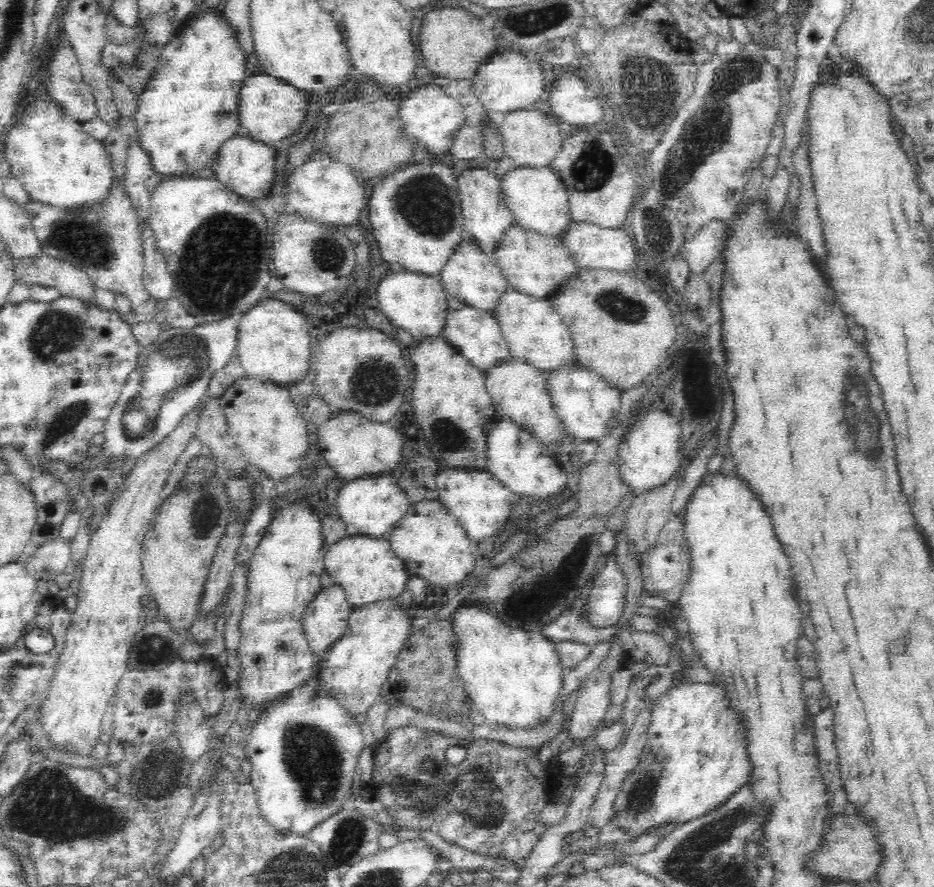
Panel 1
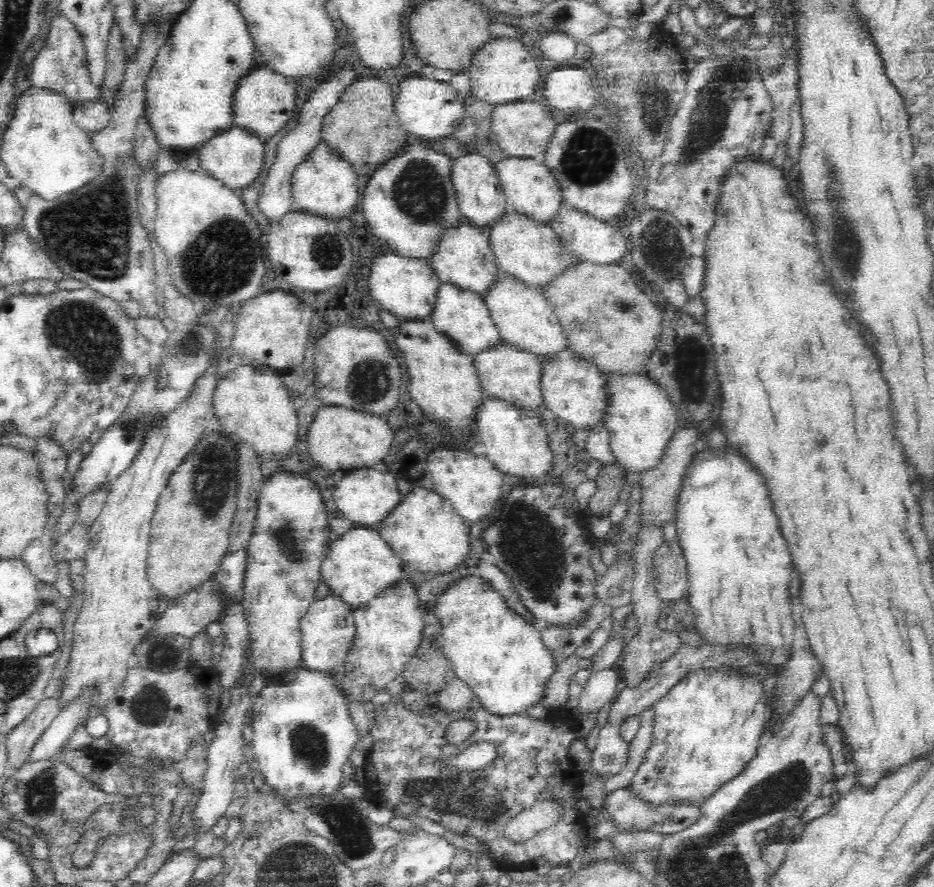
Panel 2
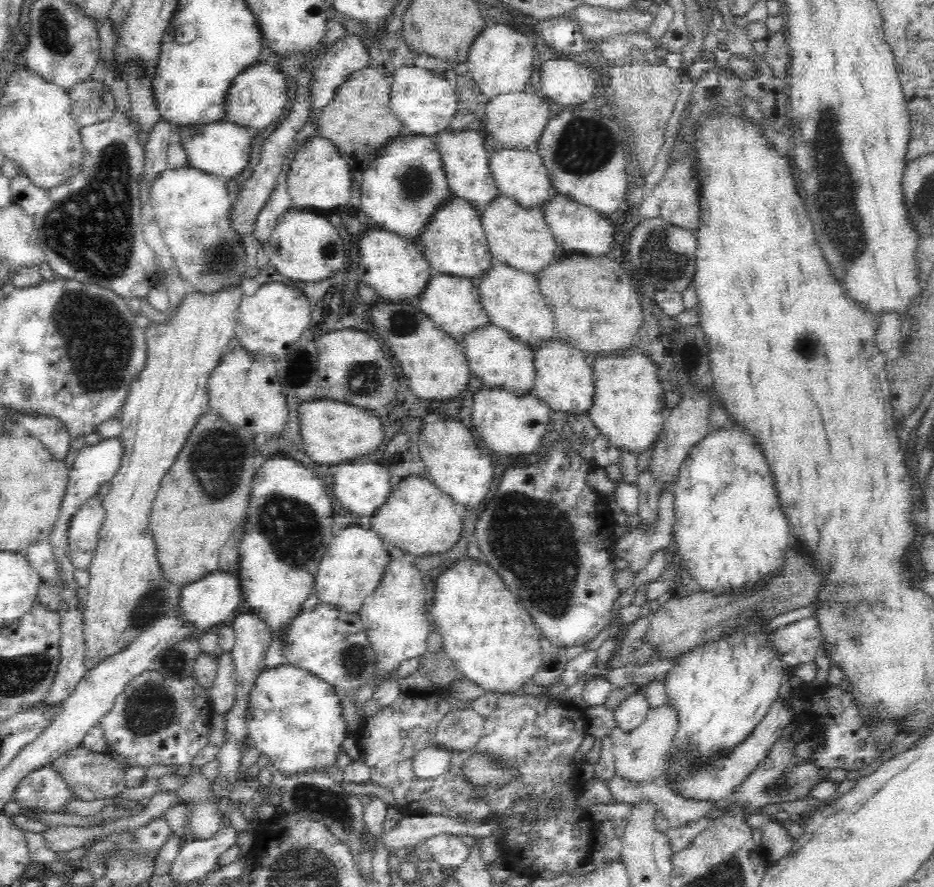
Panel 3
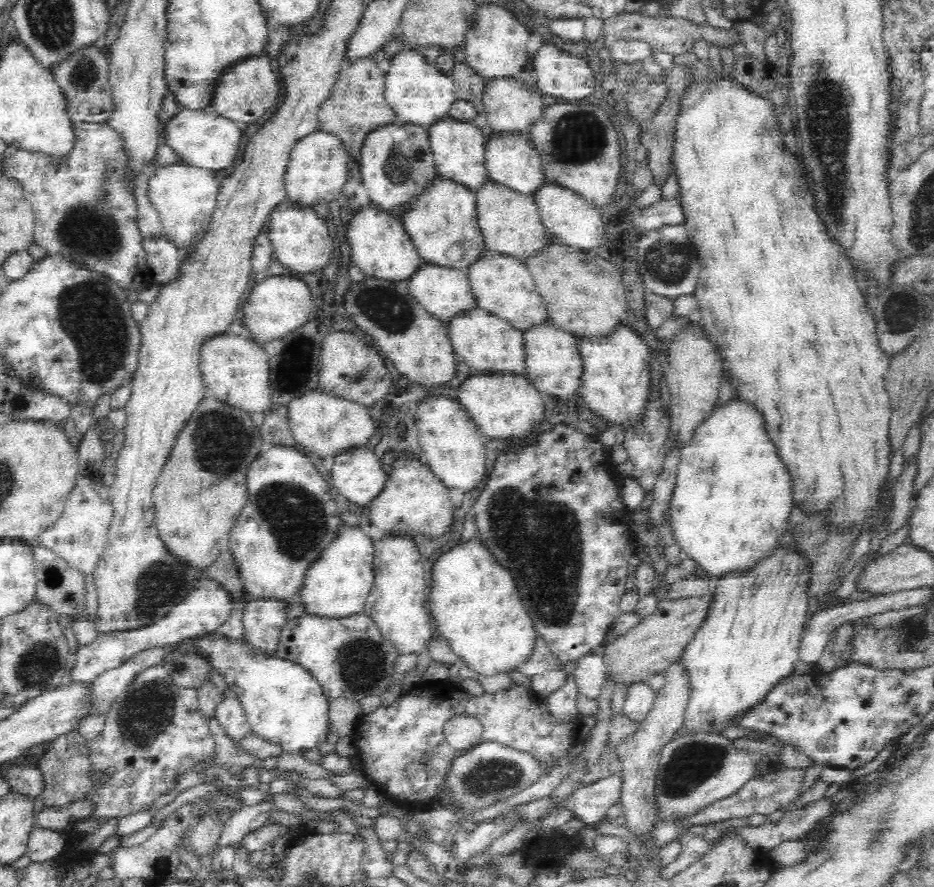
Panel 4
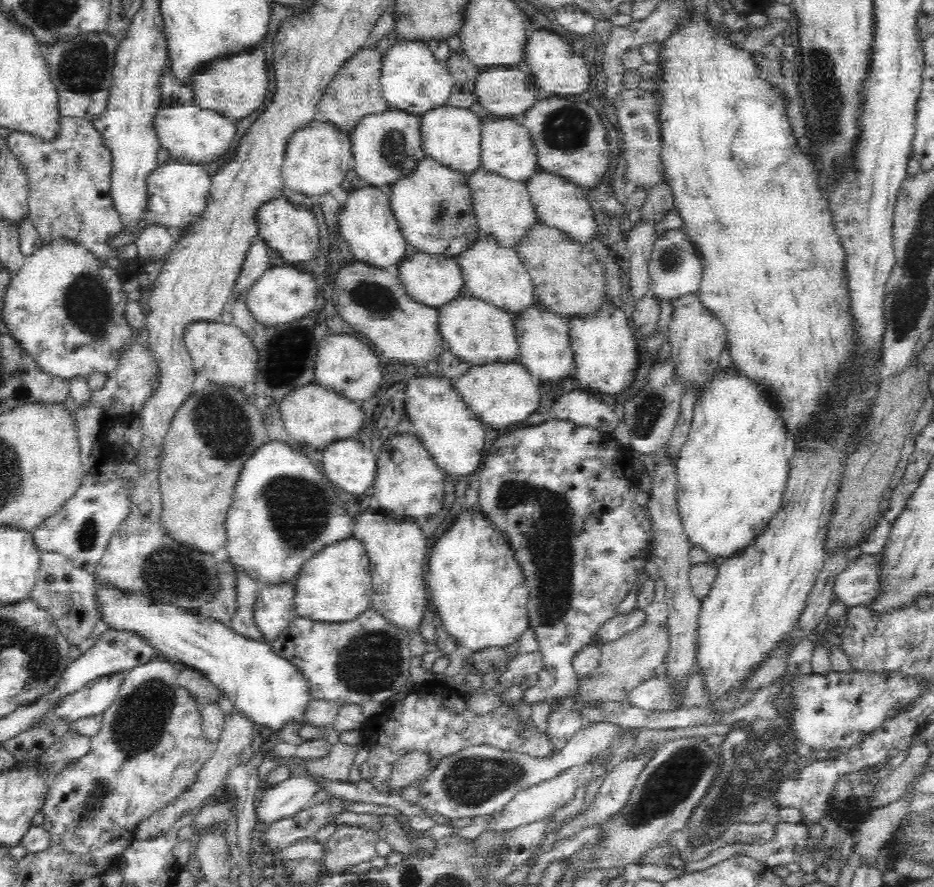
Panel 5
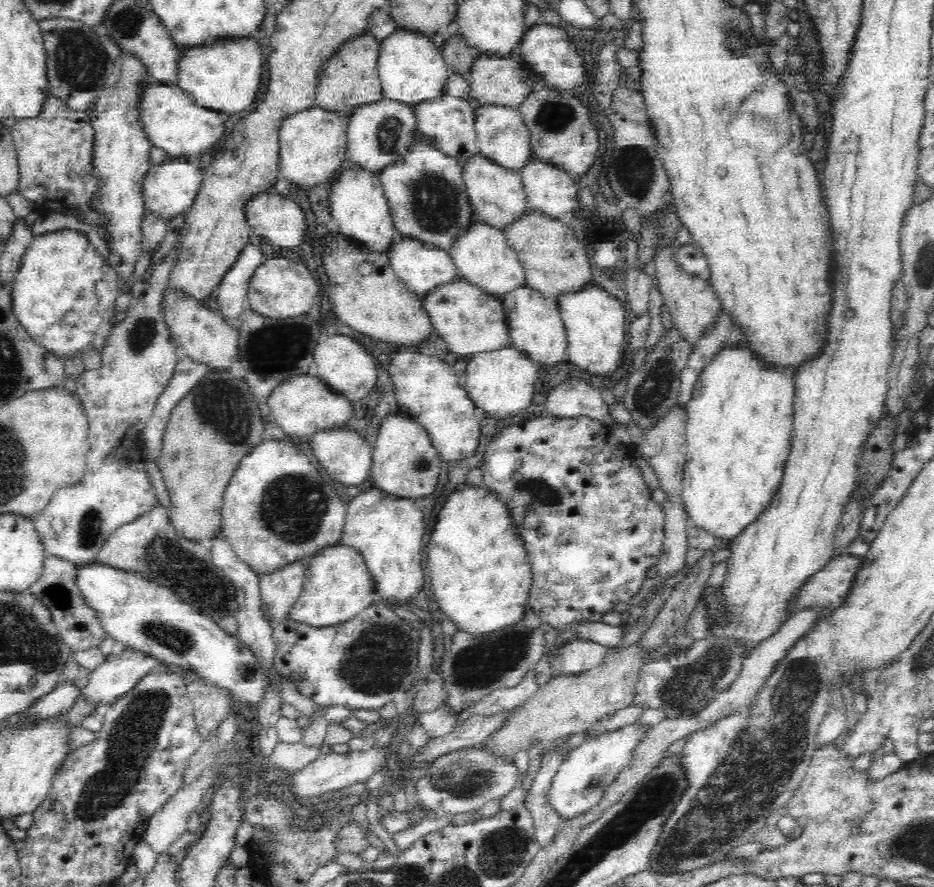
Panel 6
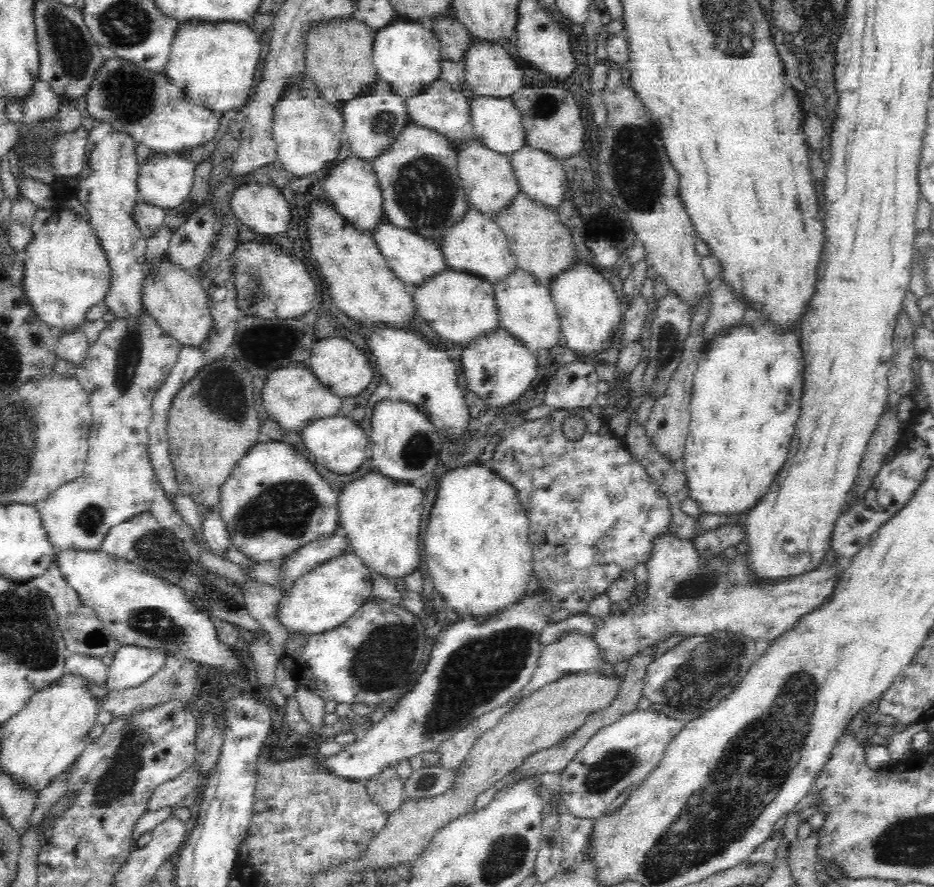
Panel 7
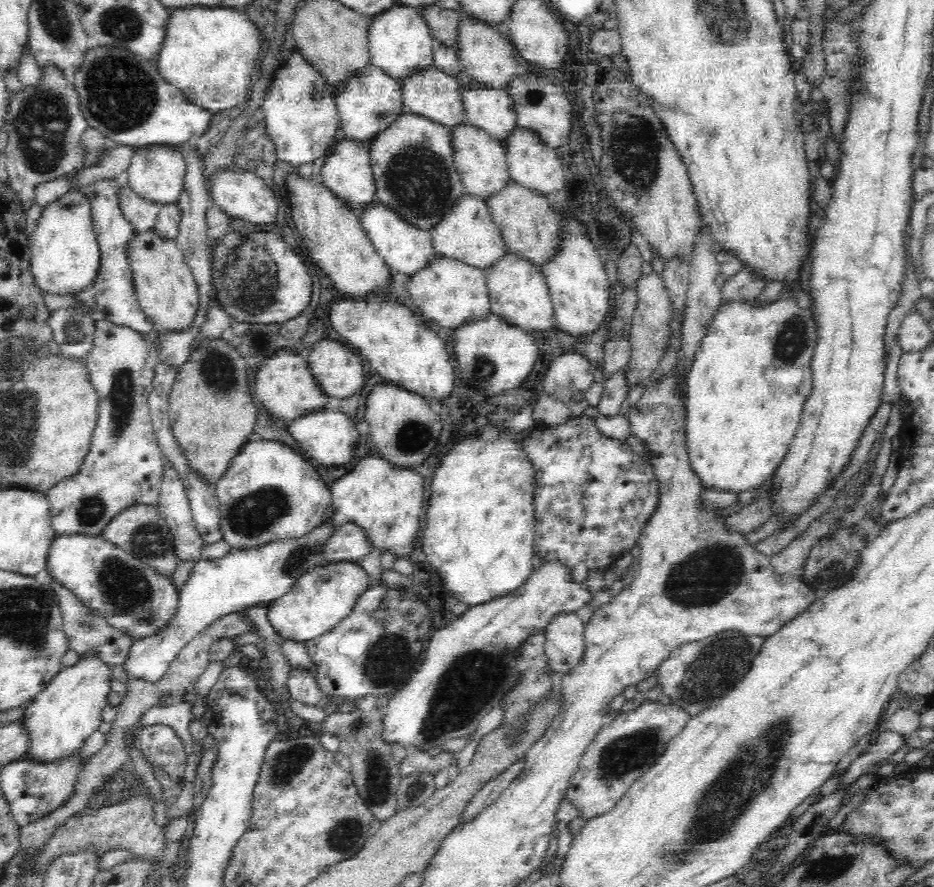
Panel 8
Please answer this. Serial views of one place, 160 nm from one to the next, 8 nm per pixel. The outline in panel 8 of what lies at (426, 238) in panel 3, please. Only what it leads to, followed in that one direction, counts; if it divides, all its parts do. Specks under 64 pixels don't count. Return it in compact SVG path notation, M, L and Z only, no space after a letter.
M407 112L369 146L369 159L376 181L375 204L382 204L403 222L431 231L465 194L454 166L452 129Z

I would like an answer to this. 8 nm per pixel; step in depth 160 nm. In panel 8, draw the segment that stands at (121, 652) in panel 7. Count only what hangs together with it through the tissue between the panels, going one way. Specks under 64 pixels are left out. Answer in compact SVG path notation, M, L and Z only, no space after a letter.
M327 523L298 540L278 540L256 549L233 549L220 561L200 559L188 580L180 588L178 612L171 626L156 636L148 636L134 641L124 659L122 670L129 679L144 679L154 682L168 668L176 655L194 635L202 633L210 624L222 619L226 614L242 612L250 605L265 605L283 594L306 571L320 563L320 548L332 534L335 525Z

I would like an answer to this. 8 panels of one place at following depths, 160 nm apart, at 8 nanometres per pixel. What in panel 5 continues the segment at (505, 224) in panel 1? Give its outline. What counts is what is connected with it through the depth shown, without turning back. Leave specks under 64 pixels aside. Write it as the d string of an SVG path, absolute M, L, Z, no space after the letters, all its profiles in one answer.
M446 105L431 110L421 117L420 130L425 154L438 164L466 177L480 168L482 123L480 117L469 109Z

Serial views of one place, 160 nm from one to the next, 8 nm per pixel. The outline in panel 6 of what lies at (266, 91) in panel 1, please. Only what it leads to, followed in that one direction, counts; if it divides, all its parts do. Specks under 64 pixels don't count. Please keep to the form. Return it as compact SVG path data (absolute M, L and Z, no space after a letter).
M258 38L217 41L208 47L184 50L178 60L178 86L191 102L224 117L238 114L254 104L262 84L262 51Z

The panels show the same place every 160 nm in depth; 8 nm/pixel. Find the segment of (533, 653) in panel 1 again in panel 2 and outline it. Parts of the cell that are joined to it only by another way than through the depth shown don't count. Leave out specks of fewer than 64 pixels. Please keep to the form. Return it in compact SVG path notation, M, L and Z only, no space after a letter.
M476 575L460 577L438 598L434 614L443 627L440 634L444 639L444 654L450 659L455 676L472 689L485 712L498 718L516 716L542 702L546 682L555 671L554 657L542 641L539 626L528 623L508 608L490 583Z

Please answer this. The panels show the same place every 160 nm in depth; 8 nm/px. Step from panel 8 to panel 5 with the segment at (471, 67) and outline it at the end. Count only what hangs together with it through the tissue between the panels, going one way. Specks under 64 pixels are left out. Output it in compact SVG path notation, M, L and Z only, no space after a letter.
M490 68L482 70L474 95L488 116L520 120L528 108L538 102L538 90L530 84L530 75L519 69Z

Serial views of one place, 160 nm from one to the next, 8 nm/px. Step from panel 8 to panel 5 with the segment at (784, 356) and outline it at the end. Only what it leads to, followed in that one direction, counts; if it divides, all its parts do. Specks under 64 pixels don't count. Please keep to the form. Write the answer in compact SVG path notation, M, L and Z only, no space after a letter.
M737 370L714 374L714 380L695 402L688 438L675 464L678 483L676 513L688 543L700 548L713 563L715 558L730 559L750 549L781 510L789 478L789 462L794 452L794 441L788 437L779 412L766 396L759 393L755 384Z

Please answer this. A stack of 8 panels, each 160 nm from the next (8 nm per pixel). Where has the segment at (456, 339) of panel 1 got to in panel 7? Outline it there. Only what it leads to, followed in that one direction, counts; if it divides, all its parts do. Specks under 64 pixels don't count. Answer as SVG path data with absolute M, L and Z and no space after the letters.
M383 219L380 222L380 226L374 230L372 238L378 245L382 255L384 255L391 271L403 283L406 282L406 284L412 284L412 286L417 287L422 286L430 278L442 274L442 272L445 272L449 268L438 241L422 238L419 234L414 234L409 230L396 228L388 223L386 219Z

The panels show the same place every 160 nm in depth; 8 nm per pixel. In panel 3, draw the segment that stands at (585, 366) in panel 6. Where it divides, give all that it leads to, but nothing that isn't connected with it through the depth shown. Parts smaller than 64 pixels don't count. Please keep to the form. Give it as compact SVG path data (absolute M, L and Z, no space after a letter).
M636 346L622 356L594 357L594 402L588 410L596 428L612 443L628 454L644 454L657 442L667 416L666 399L652 360Z

